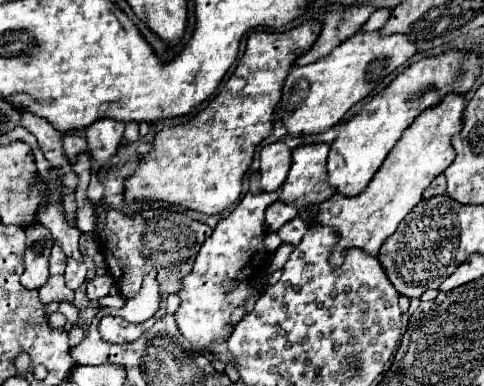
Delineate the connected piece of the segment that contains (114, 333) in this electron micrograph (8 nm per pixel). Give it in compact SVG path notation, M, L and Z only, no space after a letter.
M161 304L158 313L148 319L148 321L144 321L144 323L132 324L124 321L122 317L105 316L100 319L98 331L100 331L100 337L102 337L106 343L130 343L130 341L138 339L144 331L148 331L148 329L156 323L156 319L165 314L165 304Z

